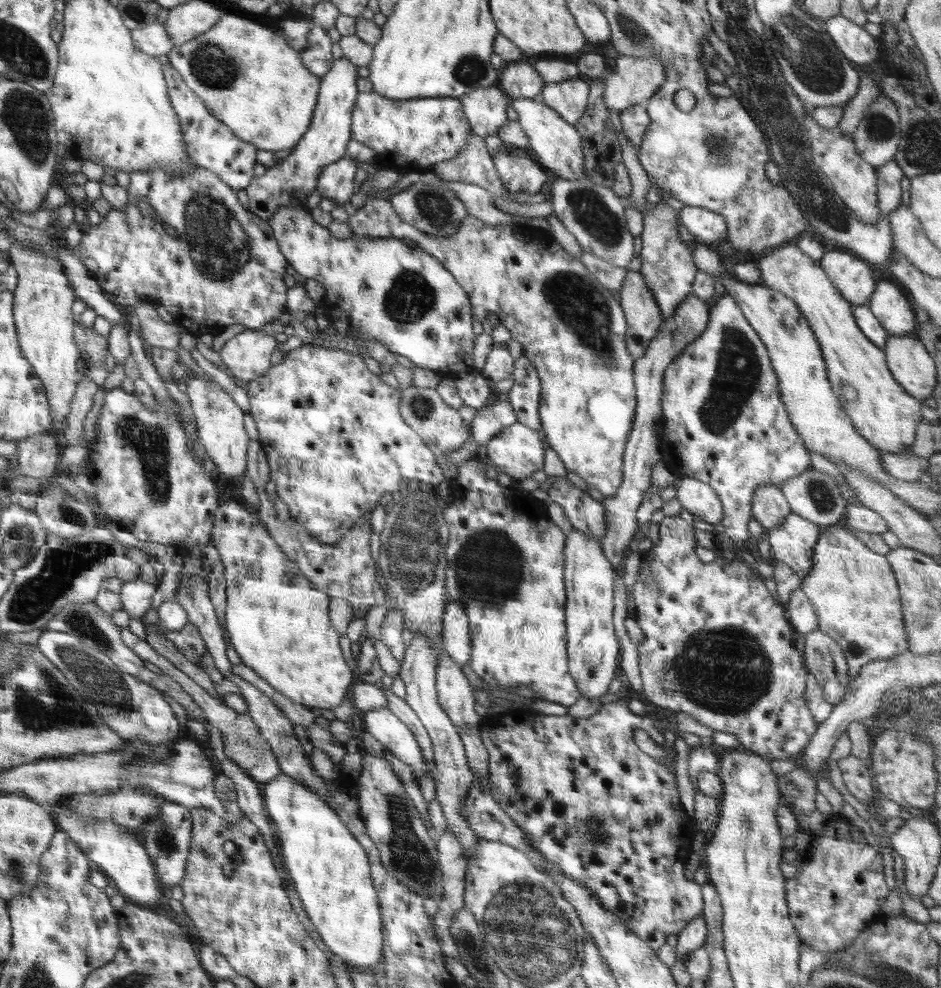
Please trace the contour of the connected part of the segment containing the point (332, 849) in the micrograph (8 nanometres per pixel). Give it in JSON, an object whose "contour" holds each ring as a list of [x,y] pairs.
{"contour":[[[280,773],[276,779],[261,785],[261,789],[265,810],[278,827],[286,869],[294,881],[294,888],[308,919],[314,923],[326,946],[346,963],[363,970],[373,967],[382,955],[382,920],[377,892],[371,880],[369,859],[364,848],[355,840],[350,829],[342,823],[338,813],[328,802],[292,777]]]}

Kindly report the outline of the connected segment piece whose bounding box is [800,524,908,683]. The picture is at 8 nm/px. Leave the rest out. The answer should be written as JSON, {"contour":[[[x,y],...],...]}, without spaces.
{"contour":[[[836,524],[824,528],[818,537],[813,562],[800,589],[815,608],[819,630],[842,649],[850,683],[866,664],[908,650],[898,583],[885,556],[870,550],[850,529]]]}

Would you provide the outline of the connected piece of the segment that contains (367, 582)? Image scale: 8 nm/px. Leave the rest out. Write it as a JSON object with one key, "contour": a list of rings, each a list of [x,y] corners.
{"contour":[[[259,440],[248,443],[246,476],[254,483],[259,497],[259,519],[266,525],[272,539],[278,543],[282,552],[293,560],[306,579],[322,592],[334,598],[342,598],[352,605],[354,618],[364,618],[376,605],[384,605],[385,593],[376,581],[374,559],[370,550],[372,526],[370,520],[360,516],[356,524],[348,531],[338,544],[324,544],[310,536],[302,524],[296,520],[280,520],[274,506],[269,502],[266,486],[269,480],[269,464],[263,444]]]}

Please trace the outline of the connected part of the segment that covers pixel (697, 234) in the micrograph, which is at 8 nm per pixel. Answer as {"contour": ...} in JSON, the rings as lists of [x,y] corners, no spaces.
{"contour":[[[684,206],[680,220],[688,232],[703,244],[711,244],[726,239],[728,225],[726,219],[707,208]]]}

